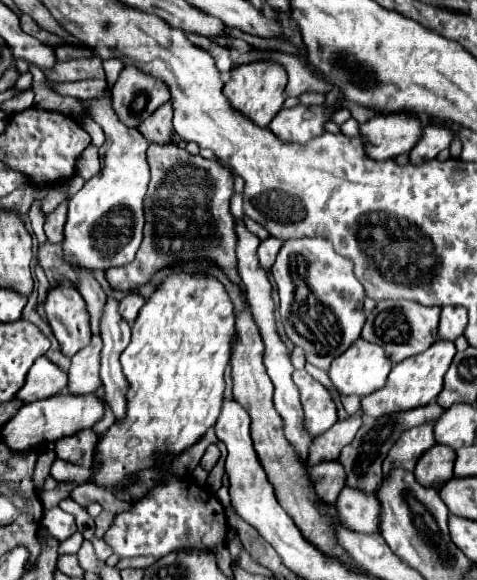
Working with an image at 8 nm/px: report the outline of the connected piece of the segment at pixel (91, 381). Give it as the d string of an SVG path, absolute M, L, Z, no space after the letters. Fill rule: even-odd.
M93 337L91 343L73 355L71 367L67 371L67 393L73 395L87 395L93 393L99 383L99 353L101 353L101 337Z

